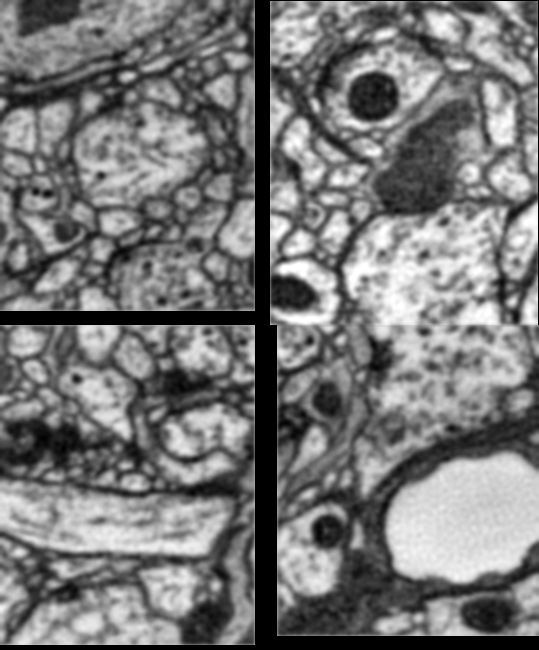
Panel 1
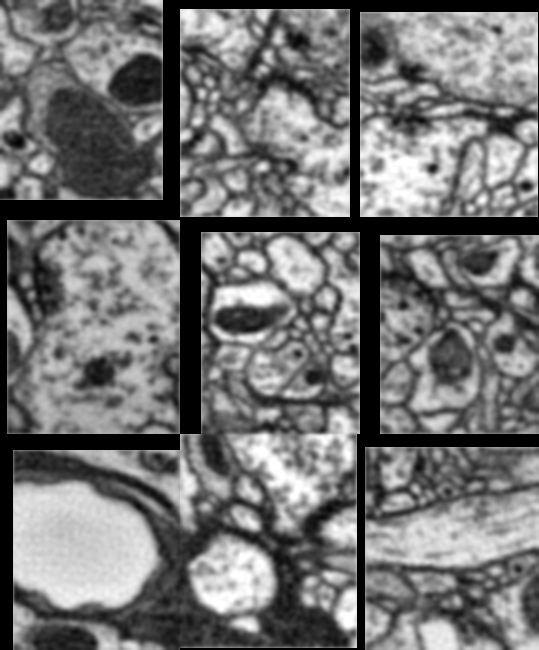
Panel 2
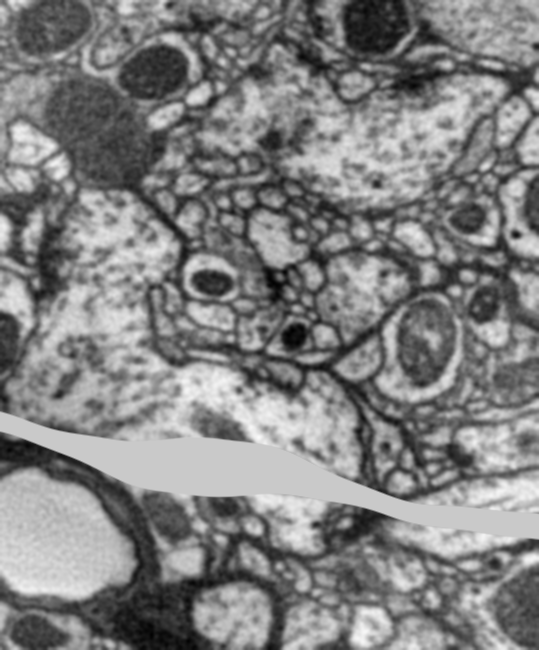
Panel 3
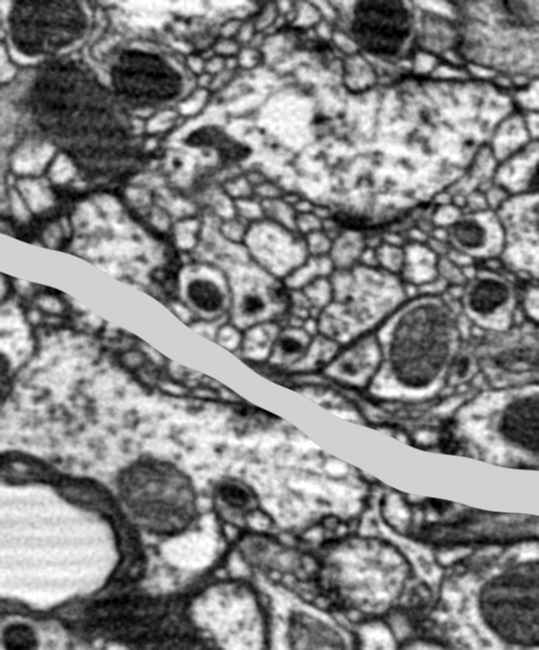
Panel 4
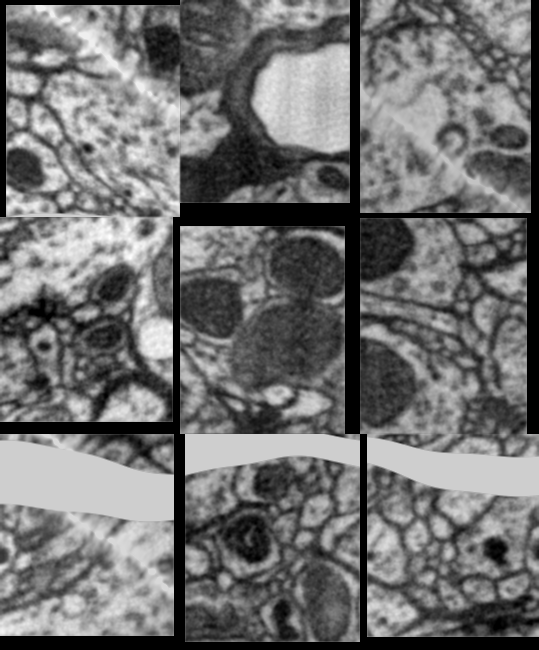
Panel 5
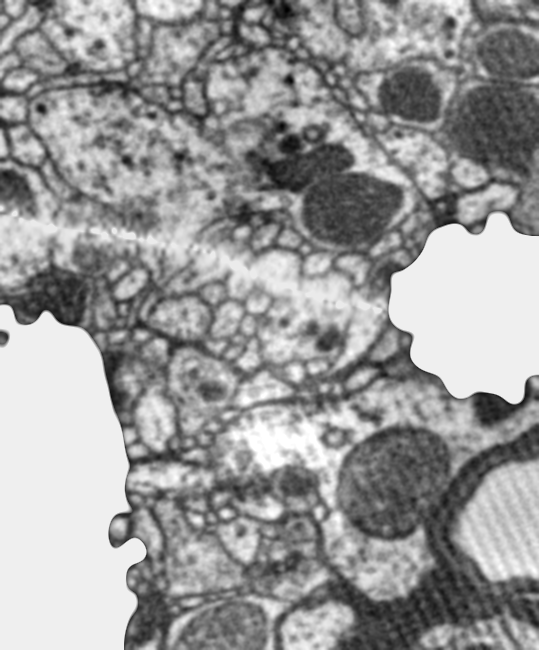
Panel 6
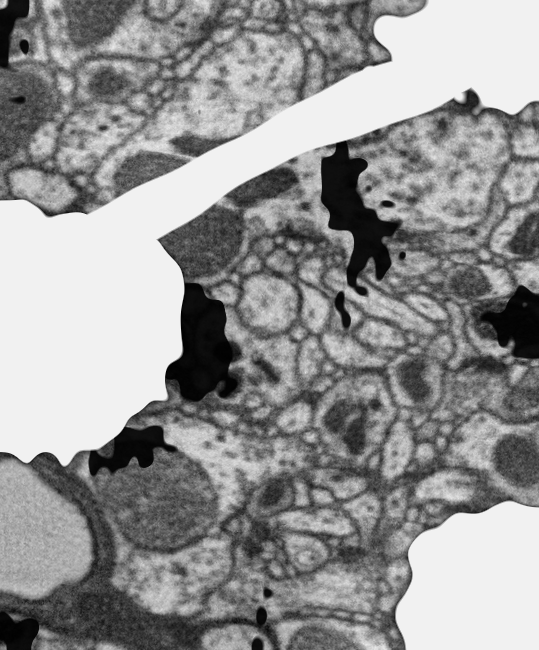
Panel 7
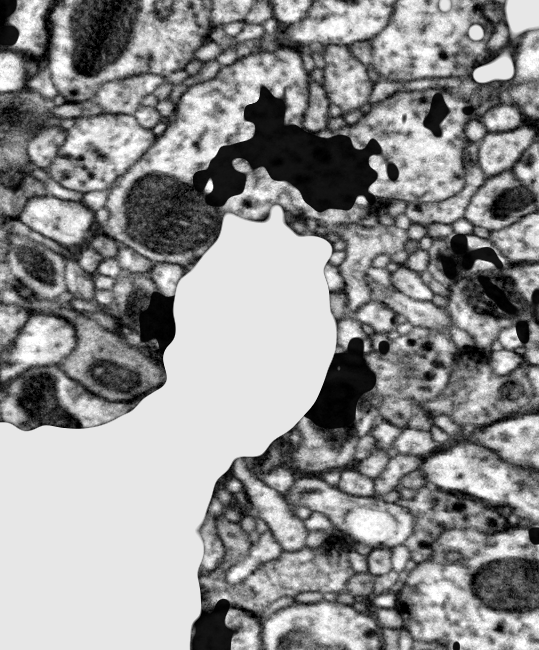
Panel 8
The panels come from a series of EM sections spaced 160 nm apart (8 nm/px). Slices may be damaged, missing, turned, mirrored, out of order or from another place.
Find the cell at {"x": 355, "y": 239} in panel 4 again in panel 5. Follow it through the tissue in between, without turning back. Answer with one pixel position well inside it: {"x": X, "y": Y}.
{"x": 401, "y": 507}

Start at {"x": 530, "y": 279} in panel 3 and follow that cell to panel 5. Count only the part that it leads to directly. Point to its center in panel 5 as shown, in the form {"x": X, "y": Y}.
{"x": 189, "y": 557}

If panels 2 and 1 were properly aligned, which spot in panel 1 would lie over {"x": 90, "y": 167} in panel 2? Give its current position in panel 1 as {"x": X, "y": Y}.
{"x": 430, "y": 185}

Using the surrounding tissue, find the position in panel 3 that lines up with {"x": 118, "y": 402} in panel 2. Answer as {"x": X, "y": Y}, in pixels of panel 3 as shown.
{"x": 116, "y": 380}

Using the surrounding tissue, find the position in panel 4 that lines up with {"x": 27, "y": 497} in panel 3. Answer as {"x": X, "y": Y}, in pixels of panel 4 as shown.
{"x": 20, "y": 509}

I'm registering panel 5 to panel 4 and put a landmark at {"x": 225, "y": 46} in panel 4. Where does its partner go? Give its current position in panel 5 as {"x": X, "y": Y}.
{"x": 482, "y": 41}

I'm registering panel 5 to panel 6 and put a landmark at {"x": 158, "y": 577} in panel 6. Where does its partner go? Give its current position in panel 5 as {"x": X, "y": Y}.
{"x": 506, "y": 382}

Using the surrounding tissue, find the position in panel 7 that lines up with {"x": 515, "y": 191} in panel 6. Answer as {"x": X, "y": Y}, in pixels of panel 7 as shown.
{"x": 3, "y": 169}

